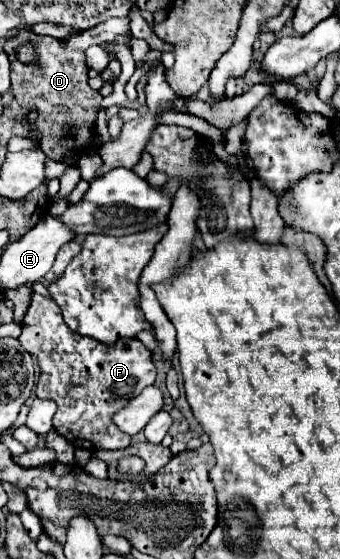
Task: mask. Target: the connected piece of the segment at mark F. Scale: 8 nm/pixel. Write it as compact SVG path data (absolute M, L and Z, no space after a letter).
M32 293L30 307L22 321L22 335L18 337L22 347L38 359L40 365L40 377L36 383L36 395L40 399L52 399L58 405L58 411L54 415L54 429L70 441L78 449L122 449L130 445L130 435L120 433L118 427L114 427L112 417L126 407L126 403L140 395L144 387L152 385L156 379L156 367L152 363L152 353L138 341L138 339L118 339L114 345L98 343L96 339L78 335L70 331L62 319L60 307L38 293Z

